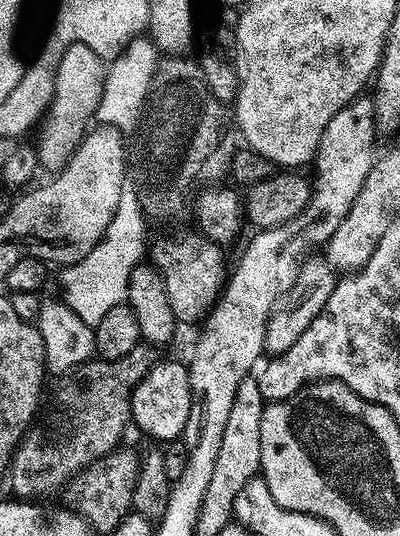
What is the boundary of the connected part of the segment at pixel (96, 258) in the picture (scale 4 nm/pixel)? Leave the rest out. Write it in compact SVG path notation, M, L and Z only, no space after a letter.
M133 189L123 190L116 205L116 213L92 253L61 268L61 298L88 326L94 328L103 319L104 313L108 313L108 309L116 309L116 305L127 302L130 274L148 255L146 227L148 228L148 220L142 214L136 193Z

